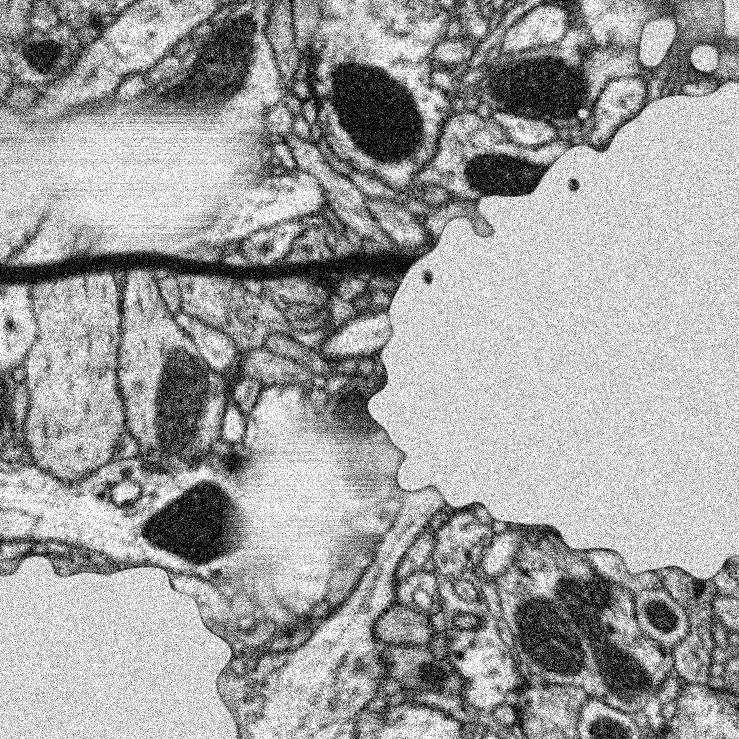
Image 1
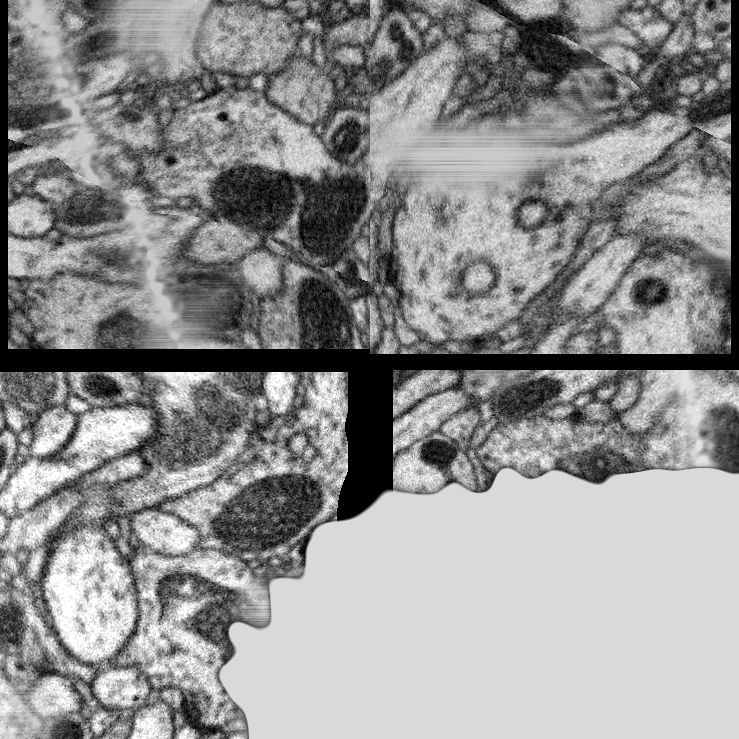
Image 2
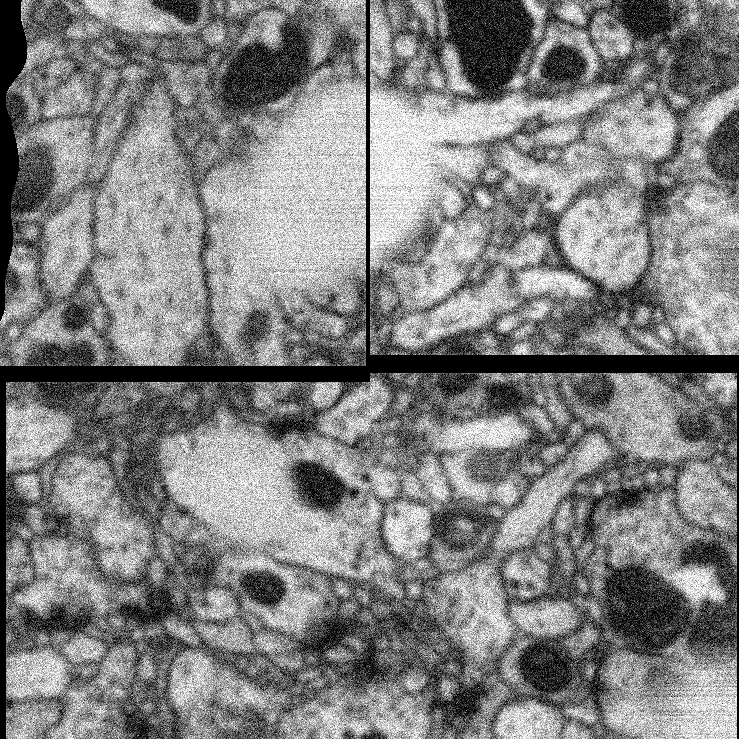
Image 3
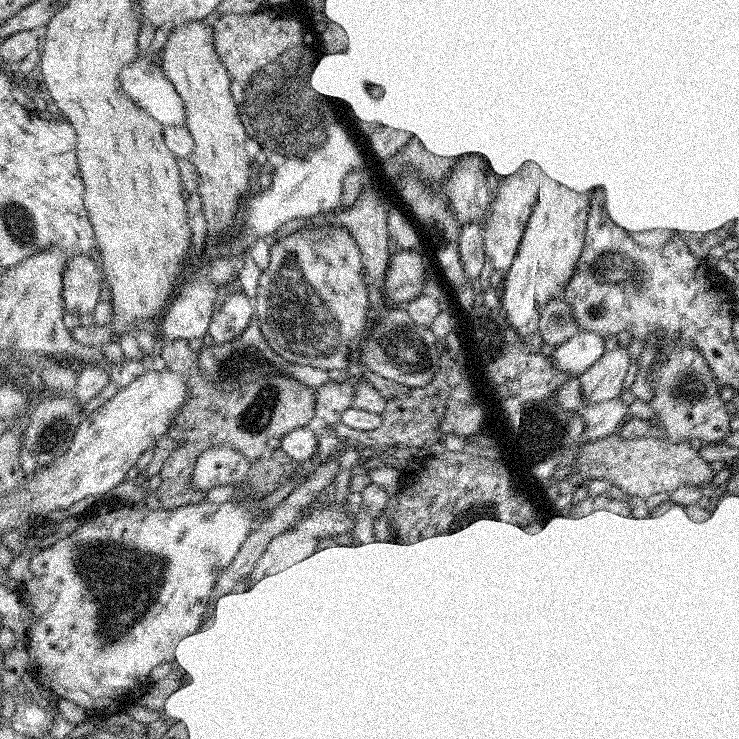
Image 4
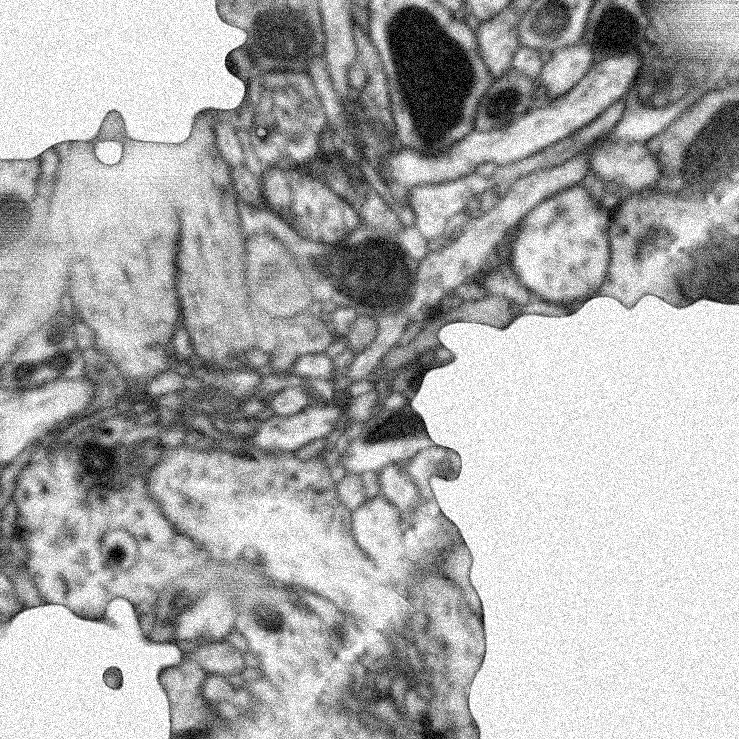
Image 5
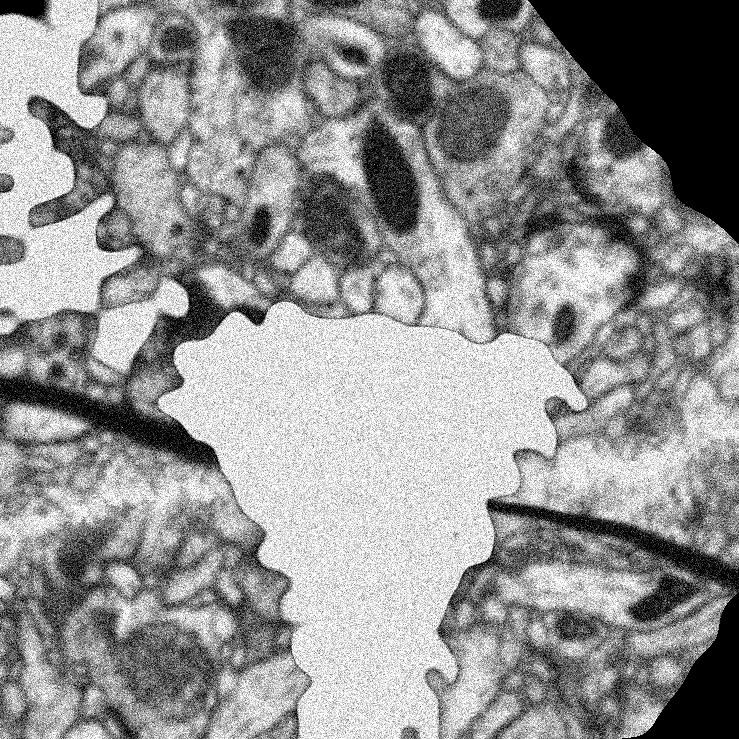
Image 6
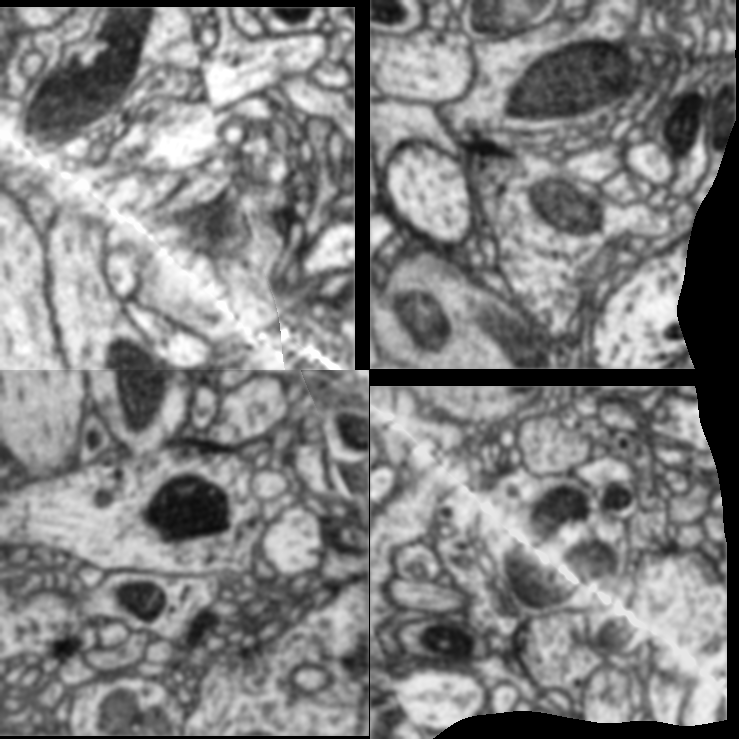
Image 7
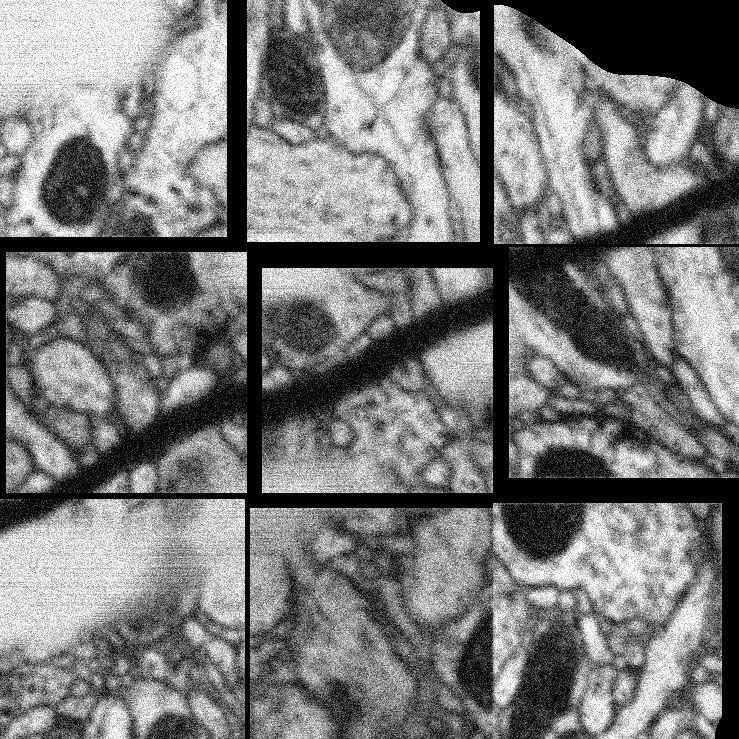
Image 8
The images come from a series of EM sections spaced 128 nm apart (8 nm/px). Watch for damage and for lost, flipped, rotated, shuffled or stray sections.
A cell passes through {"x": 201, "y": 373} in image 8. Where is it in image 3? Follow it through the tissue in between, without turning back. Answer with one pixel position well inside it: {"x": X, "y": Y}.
{"x": 431, "y": 472}

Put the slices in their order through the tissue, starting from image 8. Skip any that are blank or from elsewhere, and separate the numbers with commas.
8, 1, 7, 3, 5, 2, 6, 4

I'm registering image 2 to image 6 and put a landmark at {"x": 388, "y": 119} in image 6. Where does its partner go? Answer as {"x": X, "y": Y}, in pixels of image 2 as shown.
{"x": 185, "y": 264}

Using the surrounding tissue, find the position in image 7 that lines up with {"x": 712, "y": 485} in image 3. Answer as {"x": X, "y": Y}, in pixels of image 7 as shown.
{"x": 558, "y": 433}

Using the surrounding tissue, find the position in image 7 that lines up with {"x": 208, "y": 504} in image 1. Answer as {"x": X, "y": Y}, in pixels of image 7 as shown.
{"x": 180, "y": 495}

